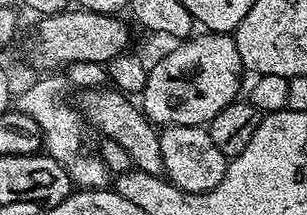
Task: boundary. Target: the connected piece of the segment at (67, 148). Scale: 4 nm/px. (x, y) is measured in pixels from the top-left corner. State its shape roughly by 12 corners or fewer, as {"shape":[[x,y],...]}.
{"shape":[[61,74],[37,80],[16,111],[41,131],[43,148],[68,162],[81,190],[110,183],[100,155],[77,156],[87,125],[65,101]]}

